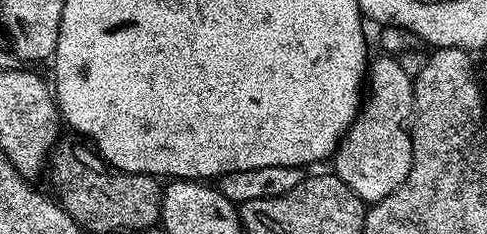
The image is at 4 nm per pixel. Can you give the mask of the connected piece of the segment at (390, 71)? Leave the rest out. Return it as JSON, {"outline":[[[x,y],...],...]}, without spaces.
{"outline":[[[381,53],[367,67],[367,94],[341,144],[331,156],[332,174],[338,175],[360,197],[361,202],[372,205],[383,201],[403,185],[413,160],[413,81],[401,67],[400,58]]]}

